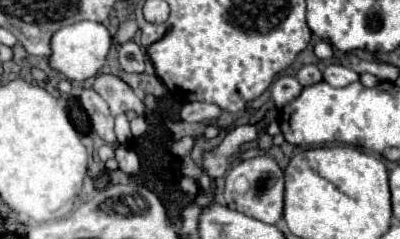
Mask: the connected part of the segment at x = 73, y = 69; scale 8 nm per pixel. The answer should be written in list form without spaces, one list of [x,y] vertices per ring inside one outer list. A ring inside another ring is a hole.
[[[76,22],[70,26],[60,28],[58,32],[54,32],[52,40],[50,40],[50,48],[52,54],[48,56],[48,66],[60,74],[64,74],[68,80],[76,80],[76,82],[84,82],[92,76],[98,74],[98,70],[104,66],[106,62],[106,54],[110,50],[112,44],[112,36],[106,30],[106,26],[98,24],[98,22]]]

